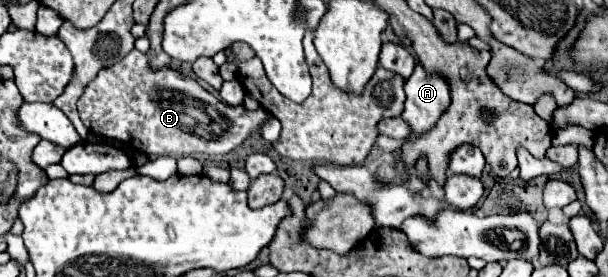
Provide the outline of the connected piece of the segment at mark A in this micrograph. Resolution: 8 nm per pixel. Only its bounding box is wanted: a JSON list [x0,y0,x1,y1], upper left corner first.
[401,64,449,134]

